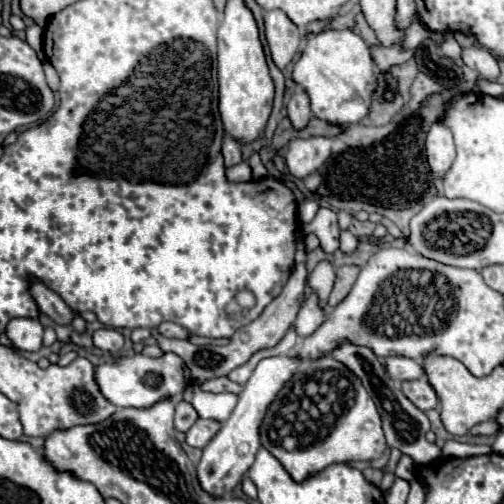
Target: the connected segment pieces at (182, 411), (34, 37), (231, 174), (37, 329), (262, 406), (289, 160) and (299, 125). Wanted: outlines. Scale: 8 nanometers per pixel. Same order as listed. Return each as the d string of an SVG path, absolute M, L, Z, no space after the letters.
M178 401L176 403L176 415L174 415L174 429L186 433L198 419L198 413L194 411L194 407L190 403Z
M32 25L26 29L26 43L34 49L34 51L40 51L42 49L42 27L38 25Z
M238 163L230 169L226 169L226 179L228 181L234 181L234 183L242 183L242 181L250 181L252 177L252 171L250 171L250 165L248 163Z
M18 317L10 319L6 325L6 335L12 341L12 345L20 351L38 351L42 347L42 325L38 319Z
M270 357L258 363L252 377L244 385L244 391L240 393L238 405L234 407L232 415L228 417L228 421L222 423L222 429L216 433L216 437L212 437L212 441L202 451L202 459L196 467L196 473L198 473L200 487L208 495L222 497L226 493L232 493L232 489L242 481L246 471L252 467L254 455L258 453L260 447L258 429L264 419L264 413L268 405L274 401L274 397L278 395L278 391L284 387L284 383L292 377L298 363L300 359L296 357Z
M312 137L312 139L292 139L286 145L284 161L288 171L296 179L306 179L312 173L318 173L330 157L332 139Z
M298 91L292 95L288 101L288 119L292 121L294 129L304 129L310 123L310 107L308 107L308 97Z

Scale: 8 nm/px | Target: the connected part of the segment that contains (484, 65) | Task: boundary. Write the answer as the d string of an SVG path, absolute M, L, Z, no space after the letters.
M470 45L470 47L464 47L462 49L462 61L468 65L468 67L472 67L472 69L476 69L480 75L484 75L486 79L494 79L494 77L498 77L498 61L488 53L488 51L484 51L482 47L478 47L478 45Z

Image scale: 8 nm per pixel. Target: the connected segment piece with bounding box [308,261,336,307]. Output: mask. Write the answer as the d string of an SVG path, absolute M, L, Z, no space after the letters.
M322 261L316 265L316 269L312 271L310 279L308 279L308 285L318 293L320 297L320 305L326 307L326 301L328 301L328 295L332 291L332 285L334 285L334 265L328 263L328 261Z

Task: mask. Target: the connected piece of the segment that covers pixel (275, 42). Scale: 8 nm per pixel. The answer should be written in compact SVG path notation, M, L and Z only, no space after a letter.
M264 11L264 29L270 55L278 69L284 69L302 45L300 29L288 19L284 11Z

